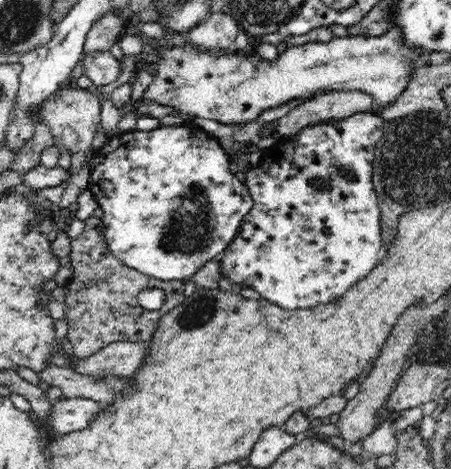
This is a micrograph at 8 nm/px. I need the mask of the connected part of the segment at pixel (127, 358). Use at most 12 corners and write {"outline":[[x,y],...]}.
{"outline":[[148,341],[110,343],[70,368],[94,378],[132,377]]}

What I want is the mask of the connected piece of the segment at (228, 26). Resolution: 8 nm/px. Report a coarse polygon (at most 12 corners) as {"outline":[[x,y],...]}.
{"outline":[[212,13],[188,31],[202,51],[231,52],[240,26],[233,15]]}

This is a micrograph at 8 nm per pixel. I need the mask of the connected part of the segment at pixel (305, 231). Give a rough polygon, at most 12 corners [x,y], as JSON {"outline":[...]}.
{"outline":[[373,112],[265,143],[221,273],[284,310],[378,264]]}

